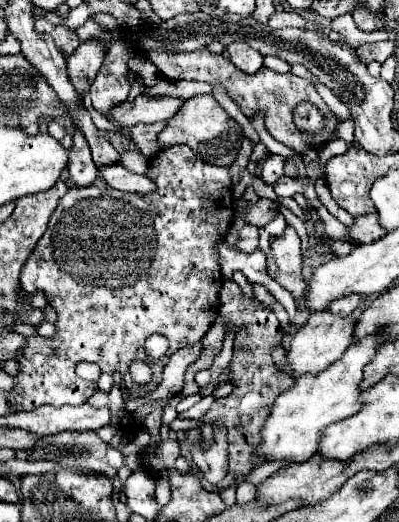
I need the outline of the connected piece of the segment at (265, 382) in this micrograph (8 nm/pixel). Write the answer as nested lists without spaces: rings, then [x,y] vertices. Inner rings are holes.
[[[231,279],[223,283],[219,293],[219,311],[223,313],[227,327],[235,325],[239,327],[239,333],[235,335],[235,351],[231,359],[231,381],[235,383],[235,389],[229,397],[215,399],[207,415],[211,425],[219,423],[227,429],[229,441],[229,475],[215,487],[215,491],[233,485],[237,479],[249,475],[255,467],[261,465],[259,457],[255,457],[255,445],[259,445],[259,429],[263,429],[263,421],[267,421],[267,413],[271,413],[275,397],[293,385],[289,375],[277,371],[271,357],[273,347],[281,343],[281,327],[275,313],[263,309],[263,303],[257,299],[243,297]]]

